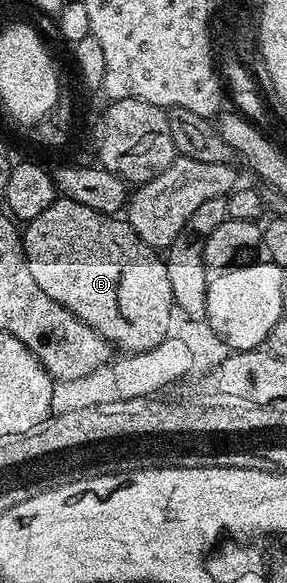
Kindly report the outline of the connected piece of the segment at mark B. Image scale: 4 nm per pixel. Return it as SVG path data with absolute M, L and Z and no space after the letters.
M57 197L43 213L27 221L22 230L22 249L40 290L119 347L121 353L146 353L167 339L170 312L175 307L165 259L157 249L144 243L124 218Z

